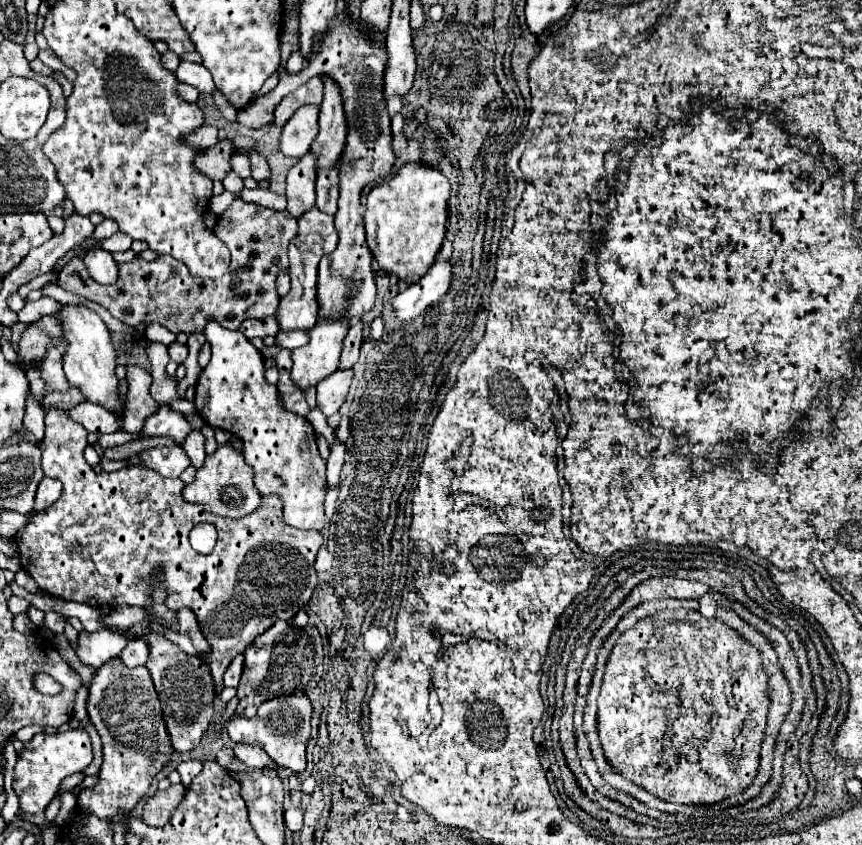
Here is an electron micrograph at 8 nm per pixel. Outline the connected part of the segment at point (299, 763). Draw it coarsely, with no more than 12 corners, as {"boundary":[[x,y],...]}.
{"boundary":[[307,696],[263,702],[235,716],[233,742],[261,746],[277,766],[303,772],[311,734]]}

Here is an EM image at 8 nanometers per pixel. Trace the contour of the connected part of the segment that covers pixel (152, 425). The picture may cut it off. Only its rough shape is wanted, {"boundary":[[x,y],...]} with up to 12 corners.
{"boundary":[[163,406],[147,418],[145,436],[171,436],[181,444],[191,426]]}

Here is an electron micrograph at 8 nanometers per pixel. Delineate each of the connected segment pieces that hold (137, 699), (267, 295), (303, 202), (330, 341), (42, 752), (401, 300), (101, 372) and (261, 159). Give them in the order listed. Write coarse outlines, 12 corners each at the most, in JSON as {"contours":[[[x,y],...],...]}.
{"contours":[[[147,668],[93,676],[87,714],[103,742],[79,806],[115,820],[171,758]],[[235,200],[213,226],[223,278],[171,256],[119,264],[73,258],[57,284],[117,320],[179,334],[277,312],[297,220]],[[315,156],[287,174],[287,210],[299,218],[315,204]],[[317,320],[293,350],[303,392],[339,368],[349,324]],[[83,728],[33,736],[15,764],[21,810],[43,814],[91,764]],[[433,266],[393,298],[399,320],[413,320],[451,284],[451,266]],[[63,306],[69,384],[119,416],[127,396],[99,314]],[[249,152],[255,180],[269,178],[269,166],[263,154]]]}

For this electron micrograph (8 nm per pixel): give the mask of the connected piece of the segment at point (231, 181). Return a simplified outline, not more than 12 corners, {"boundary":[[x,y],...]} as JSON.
{"boundary":[[229,172],[221,182],[225,190],[243,190],[243,180],[235,172]]}

